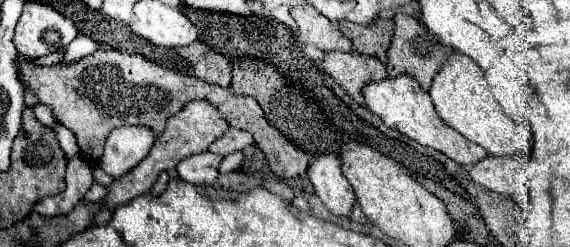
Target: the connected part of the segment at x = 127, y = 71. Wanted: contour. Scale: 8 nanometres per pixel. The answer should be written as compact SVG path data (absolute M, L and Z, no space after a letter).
M100 49L82 61L58 63L52 67L40 67L30 59L16 59L16 67L22 75L22 83L36 93L38 101L52 109L58 123L70 129L78 141L80 157L96 165L102 157L102 147L108 133L122 125L146 125L154 133L162 133L168 117L178 113L192 99L206 99L228 119L230 125L246 129L254 135L256 145L268 157L270 171L278 177L304 175L308 167L308 153L292 145L278 129L270 127L254 97L234 95L230 87L218 87L198 77L160 67L142 55L130 55L116 49Z

